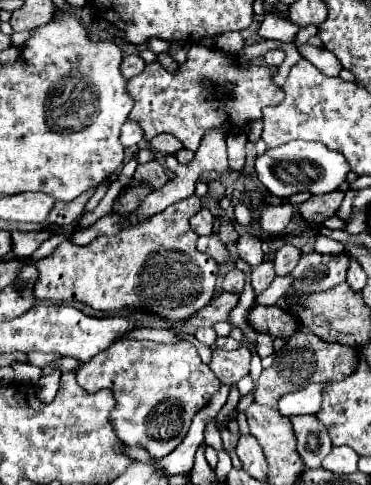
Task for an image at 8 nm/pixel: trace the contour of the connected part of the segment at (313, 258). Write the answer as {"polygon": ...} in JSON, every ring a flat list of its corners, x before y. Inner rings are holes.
{"polygon":[[309,253,301,255,301,261,293,269,295,283,291,289,313,293,313,291,327,291,345,281,349,269,349,257,345,253,339,255,321,255]]}

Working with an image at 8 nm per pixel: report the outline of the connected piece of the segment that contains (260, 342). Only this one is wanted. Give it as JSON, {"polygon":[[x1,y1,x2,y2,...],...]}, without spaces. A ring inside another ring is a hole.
{"polygon":[[257,335,257,355,263,359,273,353,273,337,271,335]]}

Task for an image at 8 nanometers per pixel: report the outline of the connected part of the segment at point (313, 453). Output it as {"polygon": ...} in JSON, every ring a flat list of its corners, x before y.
{"polygon":[[299,415,291,419,293,435,297,439,297,453,305,467,317,469,321,461,331,453,331,439,327,429,315,421,315,415]]}

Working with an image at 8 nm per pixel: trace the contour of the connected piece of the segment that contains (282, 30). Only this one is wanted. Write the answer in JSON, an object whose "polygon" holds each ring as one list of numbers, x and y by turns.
{"polygon":[[265,15,265,21,259,27,259,35,263,39,275,39,275,41,283,41,283,43,295,43,297,31,299,31,299,27,291,25,291,21,279,19,273,15]]}

